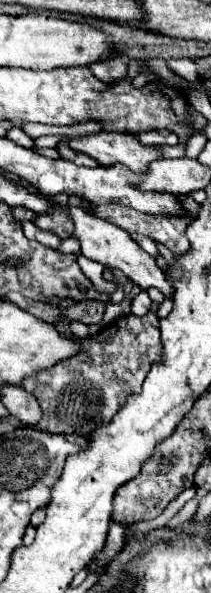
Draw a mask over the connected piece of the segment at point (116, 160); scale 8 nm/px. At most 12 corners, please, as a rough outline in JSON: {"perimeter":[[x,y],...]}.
{"perimeter":[[100,131],[66,141],[100,165],[136,175],[162,157],[132,133]]}

